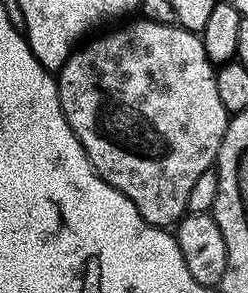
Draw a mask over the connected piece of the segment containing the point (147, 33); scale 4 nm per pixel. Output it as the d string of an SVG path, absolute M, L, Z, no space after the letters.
M139 17L133 19L133 23L128 23L125 27L116 27L113 31L108 31L105 35L98 36L97 39L89 38L87 42L80 45L85 45L85 47L77 46L73 50L72 56L61 65L58 72L60 108L64 110L66 121L70 125L70 129L78 137L82 149L88 155L92 168L112 187L119 189L134 204L145 221L155 227L168 229L177 221L183 219L188 211L190 189L194 189L194 181L198 181L198 177L202 177L202 173L213 170L216 155L222 145L222 137L228 128L230 113L222 105L222 101L218 97L214 64L208 60L208 54L204 48L204 40L197 32L188 31L179 25L162 25L161 23L155 23L149 19L141 19Z

